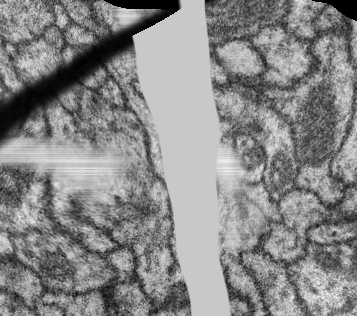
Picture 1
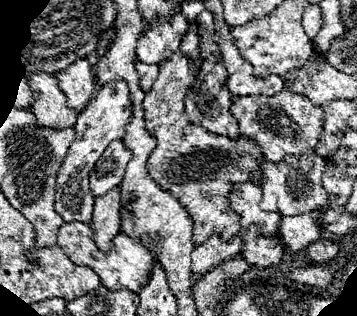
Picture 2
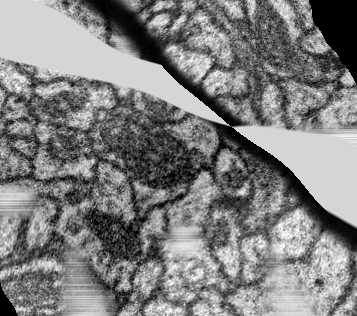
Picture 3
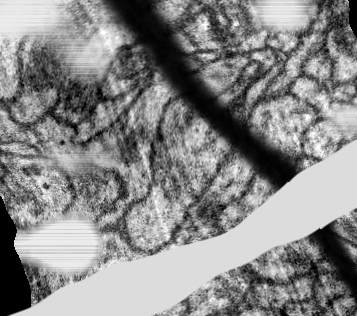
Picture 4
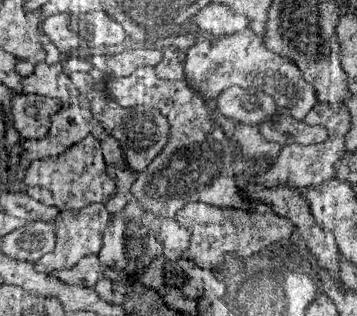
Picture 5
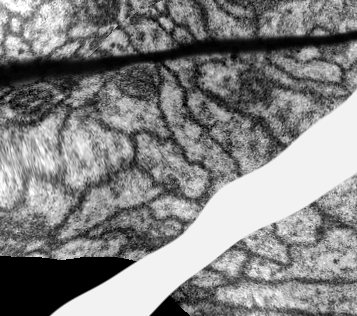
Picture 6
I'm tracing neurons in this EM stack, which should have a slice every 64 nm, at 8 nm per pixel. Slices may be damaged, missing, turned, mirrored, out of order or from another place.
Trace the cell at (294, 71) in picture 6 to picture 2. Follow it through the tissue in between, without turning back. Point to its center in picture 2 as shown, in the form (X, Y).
(106, 220)

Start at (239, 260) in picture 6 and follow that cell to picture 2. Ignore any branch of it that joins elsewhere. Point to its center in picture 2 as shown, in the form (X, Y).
(322, 251)

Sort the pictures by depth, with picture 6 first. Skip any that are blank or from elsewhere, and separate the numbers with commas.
6, 4, 1, 2, 5, 3

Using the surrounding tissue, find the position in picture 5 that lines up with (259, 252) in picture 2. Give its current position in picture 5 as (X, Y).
(234, 263)

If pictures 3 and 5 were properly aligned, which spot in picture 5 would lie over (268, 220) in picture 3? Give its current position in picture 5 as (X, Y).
(305, 95)

